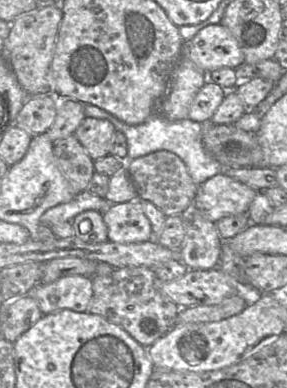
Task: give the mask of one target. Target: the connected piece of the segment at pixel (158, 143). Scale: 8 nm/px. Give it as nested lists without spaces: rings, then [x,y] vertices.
[[[84,104],[84,114],[85,117],[109,120],[117,131],[125,135],[128,159],[138,158],[158,150],[173,152],[185,163],[190,176],[197,185],[202,184],[224,170],[223,166],[206,150],[202,142],[204,124],[200,122],[191,119],[168,121],[160,114],[153,114],[141,124],[129,125],[92,104]]]

